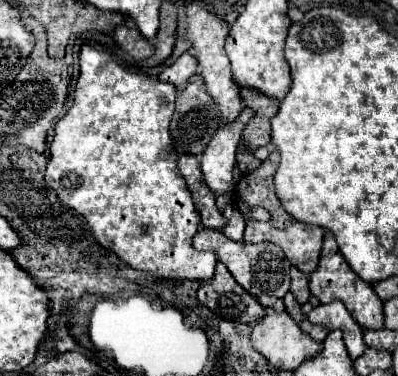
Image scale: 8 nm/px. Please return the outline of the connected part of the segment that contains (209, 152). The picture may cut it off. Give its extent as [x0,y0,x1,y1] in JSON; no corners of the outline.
[201,108,253,194]

